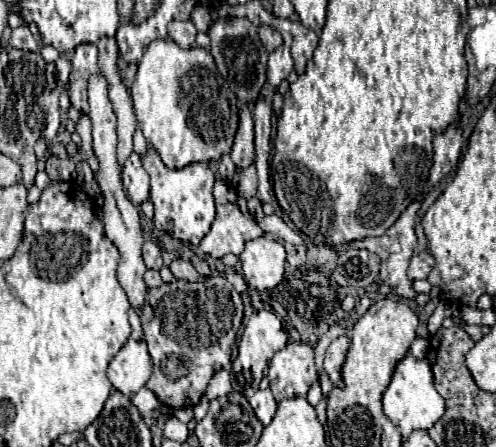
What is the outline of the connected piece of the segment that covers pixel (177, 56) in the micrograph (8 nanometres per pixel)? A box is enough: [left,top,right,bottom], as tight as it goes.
[132,38,238,168]

